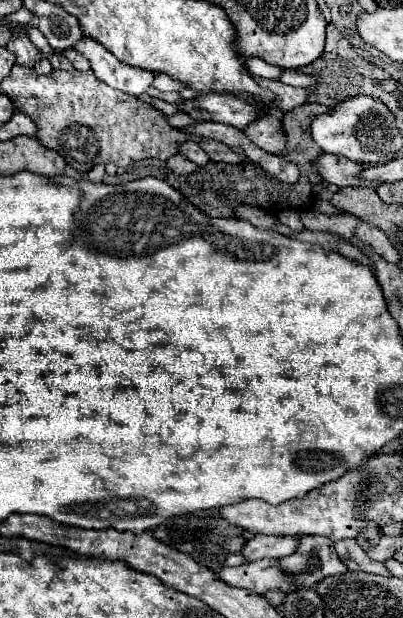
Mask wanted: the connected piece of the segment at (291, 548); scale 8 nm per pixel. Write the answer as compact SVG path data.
M256 535L252 537L244 549L242 549L242 555L248 559L248 561L258 561L258 559L264 559L264 557L274 557L274 559L280 559L280 557L288 557L292 555L300 545L300 539L298 537L276 537L276 535Z

